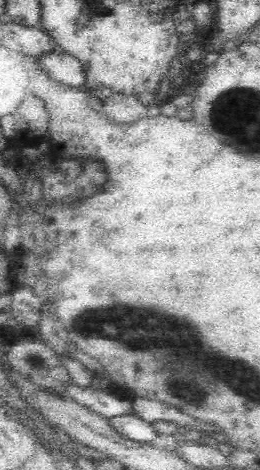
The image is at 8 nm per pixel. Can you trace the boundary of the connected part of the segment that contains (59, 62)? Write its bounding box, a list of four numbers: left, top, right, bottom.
[39,49,86,88]

